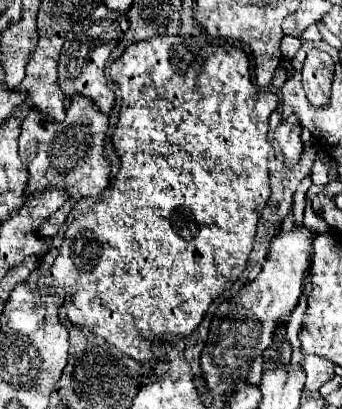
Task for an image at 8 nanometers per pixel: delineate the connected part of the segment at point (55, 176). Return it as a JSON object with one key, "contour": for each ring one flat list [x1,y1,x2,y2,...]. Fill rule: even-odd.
{"contour":[[75,94,71,98,71,104,67,108,67,118,63,122,55,122,51,118,45,118,39,110,29,110,29,114,23,118,21,124,21,136,19,136,19,156,29,168,29,184,27,194,47,188,47,186,63,186,69,190,69,194,77,196,99,196,111,178,111,170,107,164,107,158,103,154,105,150,105,138,109,132,109,116,105,116,93,100,89,100,83,94]]}

